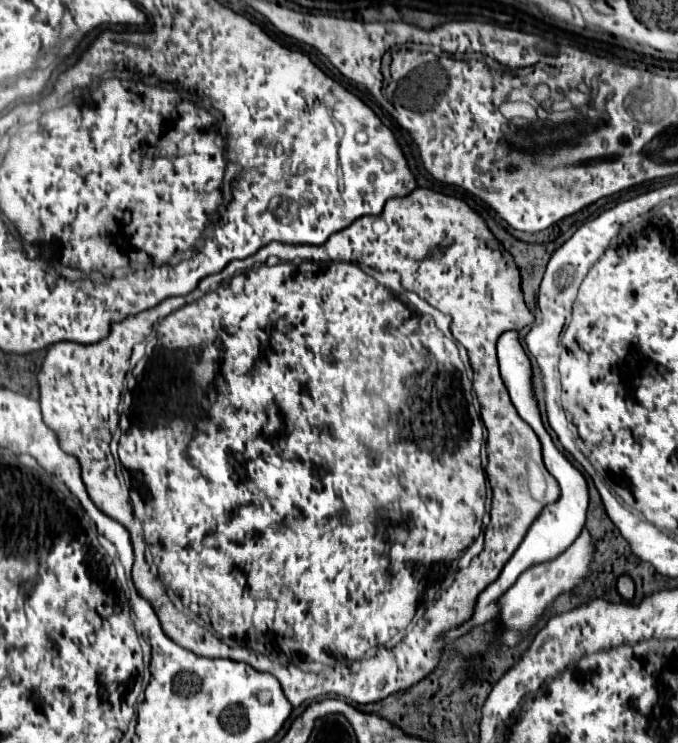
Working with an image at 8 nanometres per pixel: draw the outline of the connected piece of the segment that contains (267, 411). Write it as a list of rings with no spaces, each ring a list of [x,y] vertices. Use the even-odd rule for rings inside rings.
[[[415,188],[409,196],[389,200],[379,216],[357,218],[357,222],[353,222],[353,224],[347,226],[345,230],[333,234],[333,238],[329,238],[329,240],[325,242],[325,246],[285,246],[283,242],[269,242],[269,246],[263,246],[257,254],[253,254],[253,256],[249,258],[249,266],[255,266],[255,264],[264,265],[249,270],[249,268],[245,268],[245,260],[241,260],[241,270],[245,270],[245,274],[241,274],[241,270],[239,270],[239,272],[235,272],[235,274],[233,274],[231,278],[227,278],[227,280],[225,280],[225,270],[219,272],[219,274],[211,274],[209,278],[205,278],[205,280],[199,284],[199,288],[201,288],[201,290],[207,290],[207,292],[205,292],[205,294],[199,294],[197,288],[195,288],[195,290],[189,292],[189,294],[197,294],[197,298],[193,298],[193,300],[187,302],[187,304],[185,304],[185,296],[173,296],[173,298],[163,300],[159,306],[155,306],[155,308],[151,308],[151,310],[145,310],[145,312],[141,312],[141,314],[137,314],[137,316],[127,316],[127,318],[121,320],[121,322],[113,322],[113,324],[111,324],[111,332],[109,332],[107,338],[103,338],[103,342],[97,342],[97,344],[79,344],[79,342],[59,342],[59,344],[53,344],[51,350],[47,350],[47,356],[45,356],[45,360],[43,360],[43,364],[41,364],[41,370],[39,370],[39,374],[37,374],[39,390],[41,390],[39,406],[41,406],[43,422],[45,422],[51,430],[57,432],[63,452],[67,452],[67,454],[71,454],[71,456],[75,456],[75,458],[79,460],[83,482],[85,482],[87,492],[89,492],[91,500],[95,502],[95,506],[101,508],[101,510],[103,510],[107,516],[111,516],[113,520],[121,522],[121,524],[131,532],[131,540],[133,540],[135,554],[137,554],[137,562],[133,564],[133,582],[135,582],[135,586],[137,586],[137,592],[153,604],[153,608],[155,608],[155,612],[157,612],[157,616],[159,616],[159,620],[161,620],[161,626],[163,626],[165,634],[169,634],[171,640],[175,640],[179,646],[183,646],[183,648],[195,652],[197,656],[207,656],[207,658],[229,658],[229,660],[245,662],[245,664],[253,666],[253,668],[259,670],[259,672],[269,672],[269,674],[273,674],[273,676],[279,680],[279,684],[281,684],[281,688],[283,688],[287,700],[293,704],[293,708],[299,708],[299,706],[301,706],[303,702],[307,702],[307,700],[317,700],[317,698],[325,698],[325,696],[337,696],[337,698],[345,698],[345,700],[351,700],[351,702],[357,702],[357,704],[377,702],[377,700],[387,698],[387,696],[393,694],[393,692],[399,692],[399,690],[411,688],[411,686],[417,684],[421,678],[425,678],[425,676],[429,674],[429,670],[433,670],[433,668],[437,666],[439,656],[441,656],[441,648],[443,648],[443,644],[439,642],[439,636],[441,636],[445,630],[449,630],[449,628],[453,628],[453,626],[459,626],[461,622],[469,620],[469,614],[471,614],[471,610],[473,610],[473,602],[477,602],[477,594],[481,594],[481,590],[485,590],[485,586],[489,586],[489,582],[493,582],[493,578],[497,578],[497,574],[501,574],[501,566],[505,566],[505,562],[513,556],[513,550],[517,550],[517,546],[521,544],[521,538],[525,536],[525,530],[529,530],[529,526],[533,524],[533,516],[537,516],[537,514],[545,508],[547,502],[555,502],[555,500],[559,498],[559,486],[557,486],[557,480],[547,472],[547,468],[545,468],[545,464],[543,464],[543,458],[541,458],[541,444],[537,442],[537,436],[533,434],[533,430],[529,430],[529,426],[525,426],[525,422],[519,418],[517,410],[513,410],[513,404],[511,404],[511,400],[509,400],[509,394],[507,394],[507,390],[505,390],[505,384],[503,384],[503,380],[501,380],[501,376],[499,376],[497,354],[495,354],[495,342],[497,342],[497,338],[499,338],[503,332],[507,332],[507,330],[521,330],[523,326],[531,324],[531,322],[533,322],[533,314],[527,310],[527,306],[525,306],[525,302],[523,302],[523,294],[521,294],[521,278],[519,278],[519,270],[517,270],[517,266],[515,266],[511,254],[507,254],[507,258],[505,258],[505,250],[503,250],[503,246],[501,246],[501,244],[495,240],[495,236],[489,232],[489,228],[485,226],[483,218],[481,218],[479,214],[475,214],[475,212],[473,212],[463,200],[453,198],[453,196],[445,196],[445,194],[441,194],[441,192],[433,192],[433,190],[429,190],[429,188]],[[269,256],[277,256],[279,260],[285,260],[285,262],[275,264],[275,266],[267,266],[265,260],[267,260]],[[297,258],[305,258],[305,260],[311,260],[311,262],[301,262],[301,266],[297,266],[297,264],[293,262],[293,260],[297,260]],[[361,266],[367,266],[367,268],[373,268],[373,270],[379,270],[379,272],[397,272],[397,274],[401,276],[401,284],[403,284],[403,288],[415,292],[415,294],[421,296],[425,302],[429,302],[433,308],[437,308],[437,310],[449,314],[449,316],[453,318],[451,332],[453,332],[453,336],[455,336],[455,340],[457,340],[457,345],[463,344],[463,346],[467,348],[469,358],[471,358],[470,367],[473,373],[472,377],[467,375],[466,367],[464,363],[461,362],[462,359],[457,358],[457,356],[453,354],[453,340],[449,340],[449,338],[447,338],[447,336],[435,326],[433,318],[427,316],[427,314],[425,314],[425,316],[419,314],[411,304],[405,304],[403,300],[399,300],[397,296],[393,296],[383,284],[379,284],[373,276],[369,276],[367,272],[363,272]],[[157,322],[159,322],[159,326],[157,326],[157,330],[155,330],[155,338],[151,338],[151,340],[147,342],[147,354],[145,354],[145,358],[133,368],[133,378],[135,378],[135,380],[133,380],[133,384],[131,384],[127,396],[123,398],[123,404],[121,404],[121,420],[119,420],[117,407],[122,399],[123,378],[126,377],[127,370],[129,370],[129,356],[131,356],[133,344],[143,342],[143,340],[153,332],[153,326],[155,326]],[[422,370],[425,372],[427,378],[431,378],[433,388],[439,388],[439,396],[443,396],[443,400],[445,400],[443,406],[445,406],[445,418],[447,418],[447,422],[449,422],[449,430],[447,430],[447,432],[449,432],[449,438],[447,438],[447,432],[439,432],[441,426],[439,426],[439,420],[435,420],[437,416],[441,416],[441,410],[437,410],[435,406],[429,408],[429,406],[431,406],[431,394],[417,394],[417,386],[419,386],[419,382],[421,382],[423,386],[429,384],[427,378],[421,380],[421,378],[423,378]],[[410,380],[417,380],[417,386],[413,386],[413,406],[409,406],[409,410],[413,410],[413,432],[411,432],[409,424],[405,424],[405,418],[403,418],[403,412],[401,412],[401,410],[405,410],[405,394],[412,393],[412,390],[407,385]],[[472,381],[473,386],[475,386],[475,392],[477,392],[477,398],[479,398],[481,418],[477,416],[477,412],[475,412],[475,408],[473,408],[473,404],[471,404],[471,390],[474,391],[472,389]],[[423,398],[427,398],[427,400],[425,400],[425,406],[427,406],[425,412],[423,412],[423,408],[421,408]],[[481,420],[483,420],[483,424],[485,424],[485,428],[487,428],[487,432],[489,432],[489,436],[487,436],[487,454],[489,454],[487,478],[489,478],[489,486],[491,486],[491,492],[493,492],[493,500],[491,500],[491,522],[489,522],[489,526],[487,526],[487,530],[485,530],[485,548],[481,550],[481,554],[475,556],[475,558],[471,560],[471,564],[469,564],[467,570],[459,570],[459,572],[457,572],[459,558],[465,554],[465,550],[475,542],[475,538],[477,538],[479,532],[481,532],[481,518],[483,518],[483,514],[485,514],[485,498],[487,498],[487,491],[489,490],[487,478],[485,478],[485,470],[483,470],[481,460],[479,460],[479,450],[481,450],[481,440],[483,440],[483,424],[481,424]],[[118,422],[119,426],[121,426],[121,432],[123,432],[123,434],[121,434],[121,440],[119,440],[119,460],[121,460],[121,464],[123,464],[123,466],[129,470],[129,474],[131,474],[131,500],[133,500],[133,506],[131,506],[129,498],[125,498],[123,492],[121,492],[121,486],[119,486],[119,480],[117,480],[117,474],[115,474],[115,460],[111,450],[109,450],[109,440],[111,440],[112,435],[118,429]],[[427,444],[449,444],[449,446],[443,448],[447,458],[443,458],[443,450],[433,450],[433,446],[427,446]],[[531,470],[537,470],[537,474],[533,474],[533,482],[517,482],[517,476],[531,476]],[[541,478],[545,480],[545,492],[543,492],[543,498],[537,498],[537,490],[541,490]],[[135,516],[137,516],[137,518],[141,520],[141,524],[143,524],[143,530],[145,530],[145,542],[147,542],[149,548],[151,548],[153,560],[155,560],[155,564],[157,564],[157,568],[159,568],[159,576],[157,576],[155,572],[151,572],[151,568],[149,568],[149,564],[147,564],[147,560],[145,560],[145,546],[143,546],[143,548],[139,546],[139,522],[137,522]],[[453,572],[457,572],[455,582],[453,582],[453,584],[451,584],[451,586],[449,586],[449,588],[447,588],[447,590],[445,590],[445,592],[443,592],[443,594],[441,594],[441,596],[439,596],[439,598],[437,598],[437,600],[425,610],[423,618],[417,620],[417,622],[413,624],[413,628],[405,630],[405,628],[409,626],[409,622],[413,620],[415,612],[417,612],[427,600],[433,600],[433,596],[437,594],[437,590],[439,590],[439,586],[441,586],[441,582],[443,582],[443,576],[445,576],[445,574],[453,574]],[[165,586],[169,586],[175,594],[181,596],[181,602],[185,604],[185,610],[175,608],[175,604],[173,604],[171,598],[167,596]],[[389,628],[391,628],[391,630],[397,628],[397,630],[401,630],[401,634],[395,634],[393,638],[389,638]]]

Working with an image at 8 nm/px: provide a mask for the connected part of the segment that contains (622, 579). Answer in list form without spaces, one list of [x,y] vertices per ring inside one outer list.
[[[619,576],[617,580],[617,590],[625,600],[633,600],[635,598],[635,584],[629,576]]]

